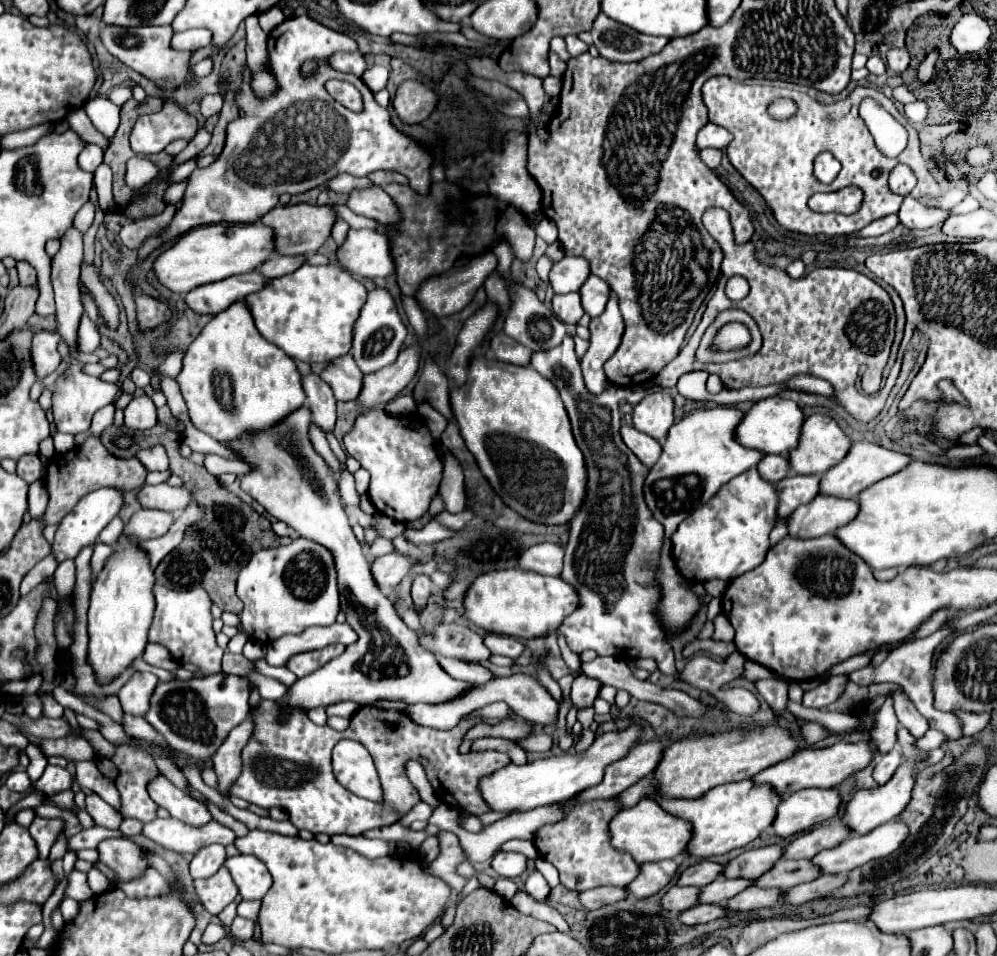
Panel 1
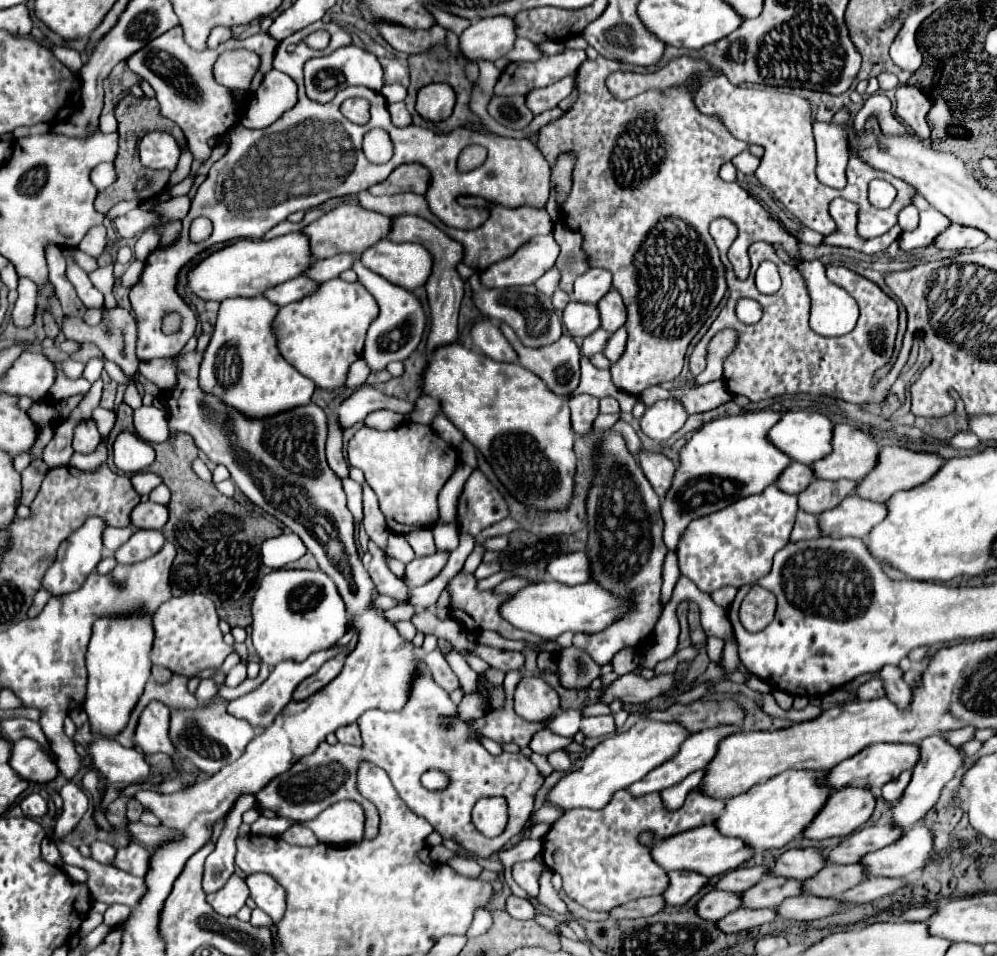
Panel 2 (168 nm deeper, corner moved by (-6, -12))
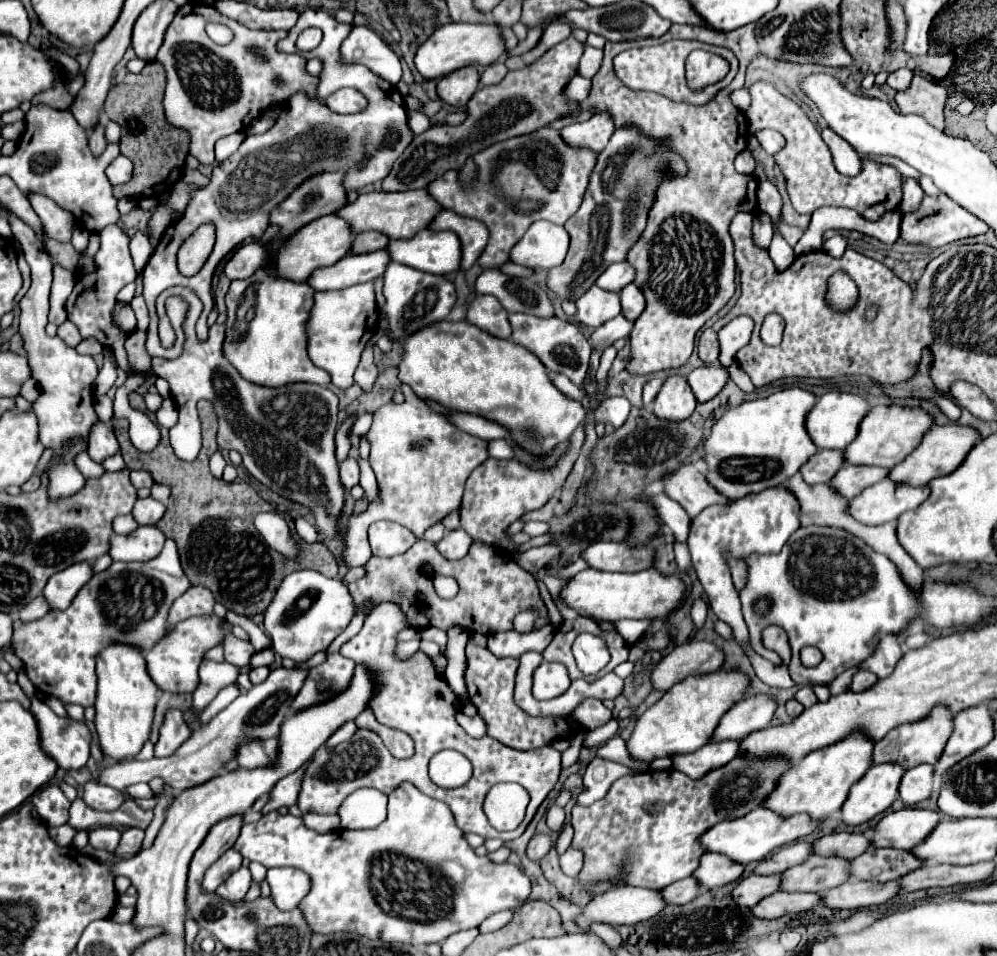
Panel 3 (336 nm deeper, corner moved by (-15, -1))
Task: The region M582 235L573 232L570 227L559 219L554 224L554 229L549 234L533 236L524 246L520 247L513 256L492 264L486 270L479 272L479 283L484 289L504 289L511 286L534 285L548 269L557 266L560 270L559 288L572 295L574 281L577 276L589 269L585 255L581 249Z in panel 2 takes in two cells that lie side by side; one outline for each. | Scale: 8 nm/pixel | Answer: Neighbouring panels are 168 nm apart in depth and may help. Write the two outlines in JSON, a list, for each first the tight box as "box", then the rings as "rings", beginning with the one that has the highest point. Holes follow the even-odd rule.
[{"box":[553,218,589,295],"rings":[[[561,218],[554,224],[553,236],[559,247],[555,262],[561,275],[559,288],[572,295],[576,277],[581,276],[586,269],[589,269],[581,249],[582,235],[570,230],[570,227]]]},{"box":[479,231,559,289],"rings":[[[553,231],[546,235],[533,236],[513,256],[479,272],[479,283],[484,289],[534,285],[538,278],[555,266],[558,253],[559,247]]]}]

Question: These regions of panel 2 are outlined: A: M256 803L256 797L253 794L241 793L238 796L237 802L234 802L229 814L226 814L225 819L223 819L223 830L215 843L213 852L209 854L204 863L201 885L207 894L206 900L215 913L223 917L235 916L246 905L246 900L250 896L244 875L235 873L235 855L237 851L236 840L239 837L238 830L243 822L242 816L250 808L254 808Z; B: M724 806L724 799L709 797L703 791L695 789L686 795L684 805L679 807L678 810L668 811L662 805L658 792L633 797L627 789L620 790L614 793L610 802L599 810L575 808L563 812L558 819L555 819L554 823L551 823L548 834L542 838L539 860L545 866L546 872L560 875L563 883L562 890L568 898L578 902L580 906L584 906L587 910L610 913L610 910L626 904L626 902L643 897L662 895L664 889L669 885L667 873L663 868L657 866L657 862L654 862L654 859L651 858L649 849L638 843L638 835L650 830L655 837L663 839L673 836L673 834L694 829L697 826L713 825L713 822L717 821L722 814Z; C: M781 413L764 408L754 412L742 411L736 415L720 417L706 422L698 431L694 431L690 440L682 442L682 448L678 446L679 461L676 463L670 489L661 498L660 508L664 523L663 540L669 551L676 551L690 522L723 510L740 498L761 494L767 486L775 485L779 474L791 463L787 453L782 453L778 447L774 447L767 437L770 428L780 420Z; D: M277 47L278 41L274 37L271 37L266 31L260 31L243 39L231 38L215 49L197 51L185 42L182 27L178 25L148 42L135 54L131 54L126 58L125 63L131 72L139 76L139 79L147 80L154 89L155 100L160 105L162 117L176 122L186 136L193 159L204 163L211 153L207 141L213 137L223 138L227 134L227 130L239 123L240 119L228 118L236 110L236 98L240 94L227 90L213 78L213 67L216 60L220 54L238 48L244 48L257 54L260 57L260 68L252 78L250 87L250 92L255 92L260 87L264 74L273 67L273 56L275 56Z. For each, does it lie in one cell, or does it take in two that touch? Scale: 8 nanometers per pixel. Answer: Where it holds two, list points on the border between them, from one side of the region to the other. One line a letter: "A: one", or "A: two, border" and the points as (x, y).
A: two, border (234, 872), (216, 891), (207, 894)
B: one
C: one
D: one

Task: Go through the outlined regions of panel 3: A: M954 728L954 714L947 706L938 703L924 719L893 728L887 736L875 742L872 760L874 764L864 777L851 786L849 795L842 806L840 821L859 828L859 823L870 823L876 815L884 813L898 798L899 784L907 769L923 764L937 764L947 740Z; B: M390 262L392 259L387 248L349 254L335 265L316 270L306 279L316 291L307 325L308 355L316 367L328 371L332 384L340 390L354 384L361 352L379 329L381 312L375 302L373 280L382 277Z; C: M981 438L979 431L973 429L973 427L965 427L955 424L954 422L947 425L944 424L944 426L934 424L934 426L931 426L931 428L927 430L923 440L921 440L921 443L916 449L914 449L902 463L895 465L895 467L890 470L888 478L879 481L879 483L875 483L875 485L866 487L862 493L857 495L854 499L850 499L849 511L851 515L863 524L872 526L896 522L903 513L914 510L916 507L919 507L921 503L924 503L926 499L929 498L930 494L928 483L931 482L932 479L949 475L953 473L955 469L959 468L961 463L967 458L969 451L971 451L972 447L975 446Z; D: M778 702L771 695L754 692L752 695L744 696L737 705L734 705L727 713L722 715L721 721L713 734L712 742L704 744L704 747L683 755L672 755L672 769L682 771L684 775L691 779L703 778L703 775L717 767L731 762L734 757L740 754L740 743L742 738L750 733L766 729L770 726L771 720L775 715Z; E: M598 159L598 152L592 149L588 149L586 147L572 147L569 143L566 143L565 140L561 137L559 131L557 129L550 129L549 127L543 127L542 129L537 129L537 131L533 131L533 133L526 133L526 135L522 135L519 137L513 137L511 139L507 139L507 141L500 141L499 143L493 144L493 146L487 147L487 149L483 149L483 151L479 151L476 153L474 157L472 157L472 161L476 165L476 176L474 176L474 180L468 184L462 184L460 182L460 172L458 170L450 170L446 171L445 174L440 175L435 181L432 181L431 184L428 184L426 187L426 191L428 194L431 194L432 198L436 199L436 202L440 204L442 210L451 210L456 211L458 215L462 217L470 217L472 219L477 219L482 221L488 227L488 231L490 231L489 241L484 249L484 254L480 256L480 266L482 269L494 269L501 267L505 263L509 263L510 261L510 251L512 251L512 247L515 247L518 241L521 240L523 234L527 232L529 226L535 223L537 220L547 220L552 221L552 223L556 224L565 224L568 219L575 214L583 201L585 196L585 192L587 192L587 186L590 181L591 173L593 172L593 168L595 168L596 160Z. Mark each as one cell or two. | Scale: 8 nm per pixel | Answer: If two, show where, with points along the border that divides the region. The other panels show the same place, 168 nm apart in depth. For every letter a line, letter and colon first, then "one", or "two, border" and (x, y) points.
A: two, border (874, 764), (896, 762), (906, 769)
B: two, border (372, 282), (369, 280), (352, 284), (345, 288), (316, 292)
C: two, border (888, 478), (903, 484), (927, 486)
D: two, border (740, 740), (724, 738), (712, 742)
E: one

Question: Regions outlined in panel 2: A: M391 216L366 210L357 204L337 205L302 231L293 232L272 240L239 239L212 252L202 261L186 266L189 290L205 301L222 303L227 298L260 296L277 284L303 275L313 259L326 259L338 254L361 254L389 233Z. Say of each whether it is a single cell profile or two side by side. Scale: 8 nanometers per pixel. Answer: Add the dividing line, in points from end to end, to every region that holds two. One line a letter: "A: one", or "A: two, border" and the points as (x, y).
A: two, border (302, 231), (308, 239), (309, 252), (312, 259)

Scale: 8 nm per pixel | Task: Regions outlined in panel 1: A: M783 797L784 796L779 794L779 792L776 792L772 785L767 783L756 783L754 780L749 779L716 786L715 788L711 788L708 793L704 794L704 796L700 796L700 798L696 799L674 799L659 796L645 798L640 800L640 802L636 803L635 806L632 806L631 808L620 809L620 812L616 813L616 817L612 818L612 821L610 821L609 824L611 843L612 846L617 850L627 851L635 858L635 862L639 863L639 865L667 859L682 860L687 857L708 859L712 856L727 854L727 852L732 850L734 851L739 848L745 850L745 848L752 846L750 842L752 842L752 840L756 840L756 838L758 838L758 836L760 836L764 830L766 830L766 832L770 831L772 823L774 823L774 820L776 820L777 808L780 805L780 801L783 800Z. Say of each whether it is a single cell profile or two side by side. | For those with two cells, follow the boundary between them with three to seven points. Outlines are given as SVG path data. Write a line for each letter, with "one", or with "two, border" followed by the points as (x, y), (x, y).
A: two, border (655, 797), (664, 809), (682, 817), (691, 826), (687, 847), (689, 856)

